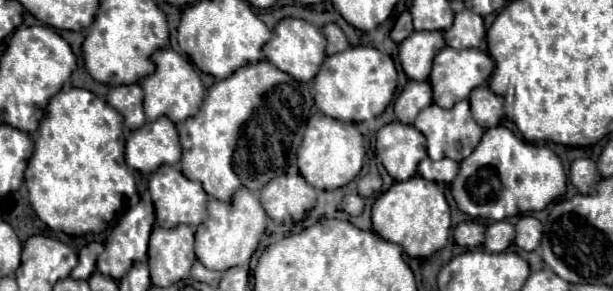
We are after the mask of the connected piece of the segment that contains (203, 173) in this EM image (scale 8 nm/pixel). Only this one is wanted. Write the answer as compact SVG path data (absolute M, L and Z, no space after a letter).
M259 61L253 65L239 67L231 77L217 81L209 87L199 113L193 119L187 119L177 125L183 157L181 171L193 181L201 181L207 195L219 201L231 201L233 193L243 185L251 191L259 191L269 179L285 173L289 167L289 141L299 131L301 115L303 115L303 95L299 91L299 83L291 79L291 75L279 71L269 61Z

